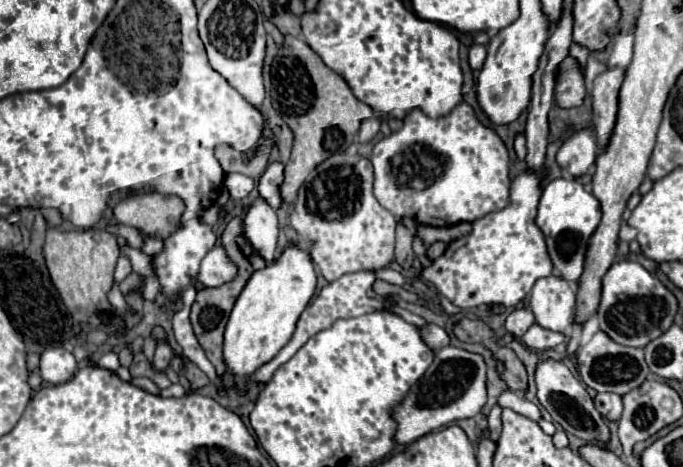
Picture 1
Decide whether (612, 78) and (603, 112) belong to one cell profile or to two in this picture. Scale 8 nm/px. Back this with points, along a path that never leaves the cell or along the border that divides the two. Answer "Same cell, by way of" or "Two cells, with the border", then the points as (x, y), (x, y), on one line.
Same cell, by way of (602, 79)

